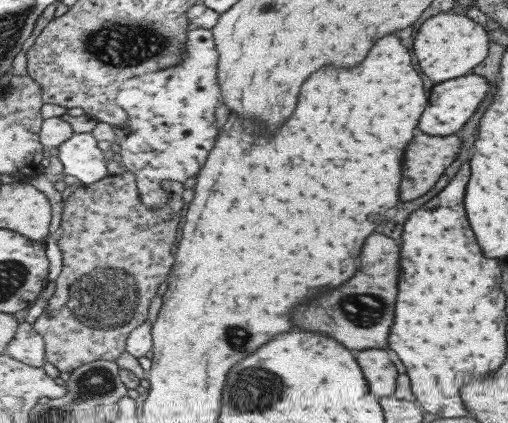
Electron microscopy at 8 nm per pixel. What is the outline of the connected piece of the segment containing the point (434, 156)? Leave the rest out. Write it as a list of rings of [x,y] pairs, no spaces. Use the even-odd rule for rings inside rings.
[[[418,134],[408,150],[408,174],[404,174],[404,200],[416,200],[436,186],[462,150],[460,136]]]

